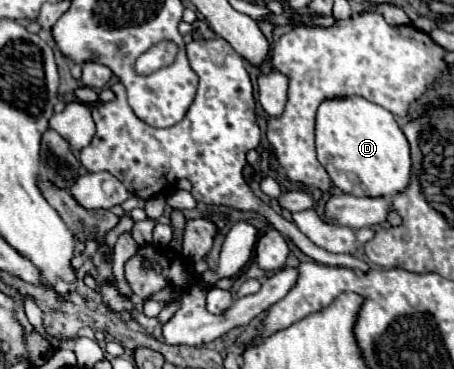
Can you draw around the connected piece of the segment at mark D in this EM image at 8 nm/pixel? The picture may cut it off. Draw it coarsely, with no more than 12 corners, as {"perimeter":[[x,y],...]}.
{"perimeter":[[366,98],[322,102],[316,152],[354,196],[410,184],[410,146]]}

